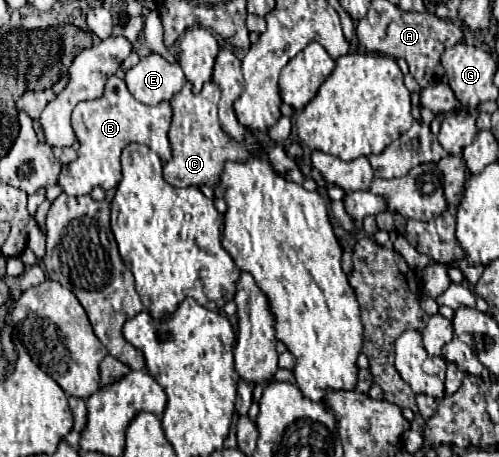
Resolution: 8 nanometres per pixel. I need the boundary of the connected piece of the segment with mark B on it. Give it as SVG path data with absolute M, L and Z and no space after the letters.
M116 75L108 77L104 95L100 99L92 99L92 101L80 101L74 107L72 113L72 127L76 133L76 139L80 143L78 147L78 159L64 165L58 177L58 185L62 187L62 191L66 195L86 195L90 193L94 187L102 187L102 189L112 189L120 183L120 153L128 143L144 143L144 145L156 145L156 155L160 155L160 159L166 163L172 157L172 149L168 143L168 127L170 127L170 119L172 119L172 107L168 101L158 103L154 107L140 103L138 99L132 97L132 93L126 89L124 79L118 79Z

